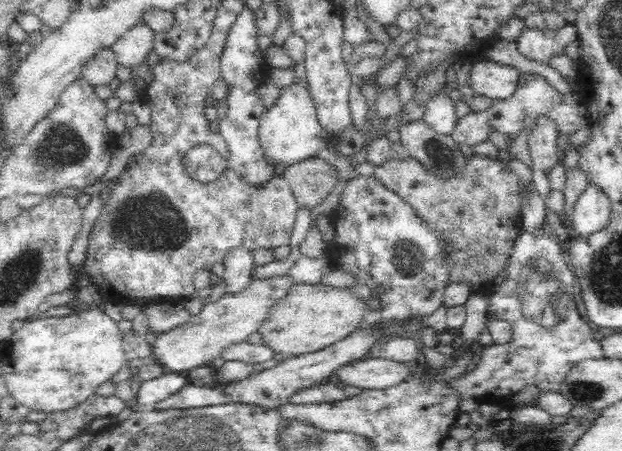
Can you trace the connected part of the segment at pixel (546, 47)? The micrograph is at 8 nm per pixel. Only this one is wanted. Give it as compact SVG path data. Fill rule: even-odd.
M566 23L563 29L550 32L547 28L524 28L517 38L517 49L528 60L547 62L554 55L564 53L566 46L577 39L577 30L573 23Z

